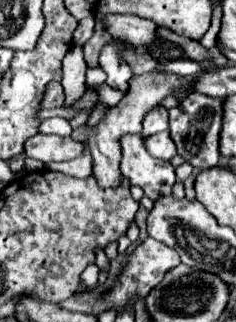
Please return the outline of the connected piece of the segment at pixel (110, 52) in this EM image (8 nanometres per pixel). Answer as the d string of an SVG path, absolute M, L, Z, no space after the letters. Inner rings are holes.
M114 38L112 42L108 42L104 46L104 50L100 52L100 68L108 74L106 84L112 84L120 90L128 90L128 80L132 78L132 70L128 66L128 62L122 58L122 52L128 50L128 44Z

